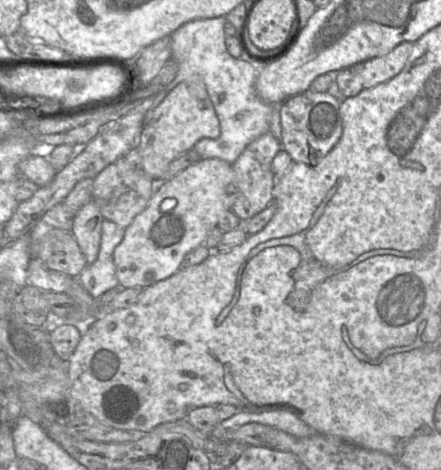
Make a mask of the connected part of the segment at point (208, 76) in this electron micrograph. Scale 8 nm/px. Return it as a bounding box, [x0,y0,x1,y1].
[162,17,279,164]

